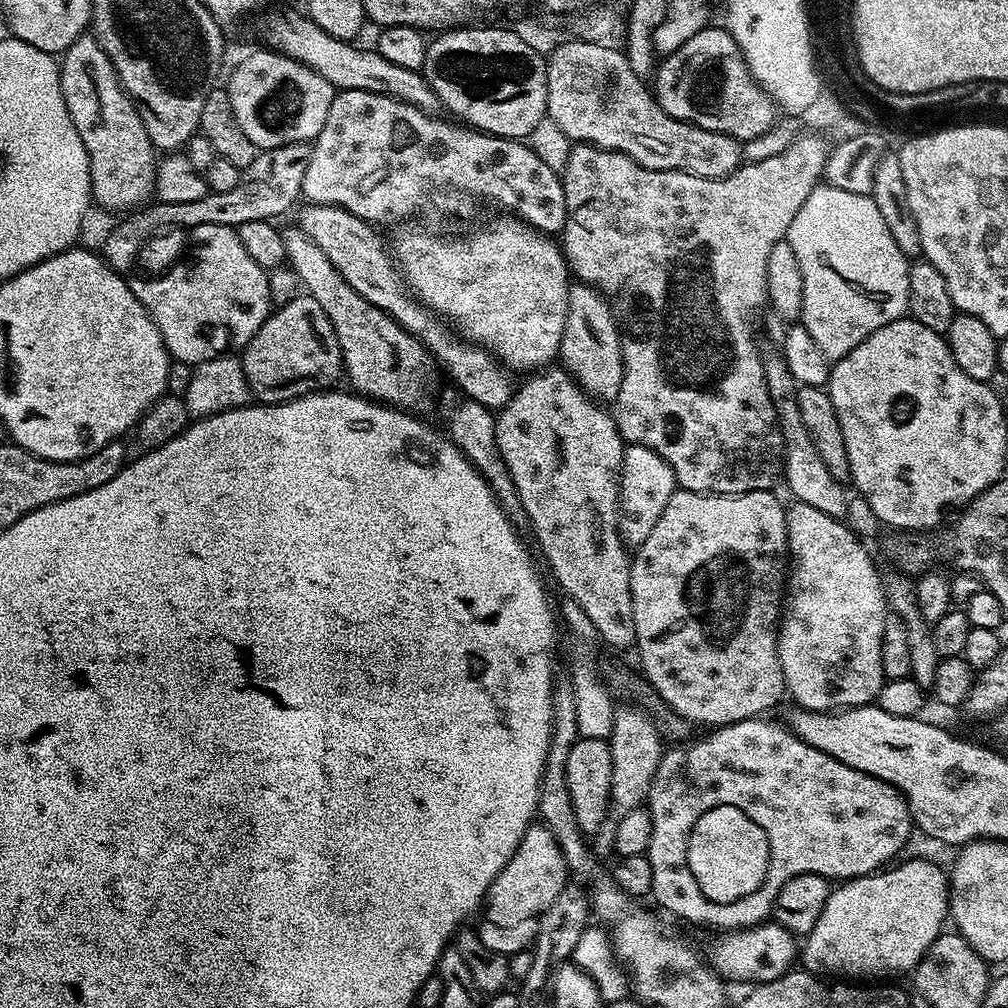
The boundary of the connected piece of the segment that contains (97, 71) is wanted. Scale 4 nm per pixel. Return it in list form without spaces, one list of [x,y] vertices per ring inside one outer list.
[[[85,34],[62,53],[59,65],[62,98],[66,98],[66,110],[70,110],[74,130],[78,130],[90,158],[93,201],[119,214],[145,207],[156,191],[158,152],[146,134],[146,126],[142,126],[136,105],[120,85],[110,58],[106,58],[106,50],[98,46],[95,36]]]

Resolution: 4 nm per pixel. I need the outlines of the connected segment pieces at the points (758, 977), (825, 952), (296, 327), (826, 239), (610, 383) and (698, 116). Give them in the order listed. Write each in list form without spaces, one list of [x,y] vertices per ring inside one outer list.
[[[775,922],[756,924],[752,928],[724,930],[712,944],[711,963],[725,981],[752,980],[763,982],[776,980],[793,967],[792,959],[798,956],[798,940],[791,932]]]
[[[908,860],[899,864],[885,867],[870,876],[845,880],[833,887],[818,922],[814,922],[814,930],[803,937],[803,971],[828,978],[861,976],[864,982],[884,982],[887,976],[908,974],[918,966],[929,946],[945,931],[944,920],[946,924],[950,916],[950,876],[932,860]]]
[[[307,294],[279,305],[268,315],[254,338],[244,345],[239,361],[253,397],[261,404],[281,404],[311,392],[331,389],[344,372],[338,334],[334,334],[326,310]]]
[[[827,182],[821,183],[810,194],[810,198],[802,202],[802,210],[794,214],[794,222],[790,222],[786,238],[790,246],[794,246],[794,254],[802,270],[803,326],[810,330],[810,338],[818,342],[828,361],[842,359],[850,354],[850,350],[854,350],[854,346],[870,338],[870,334],[882,330],[882,326],[903,320],[909,315],[910,260],[902,254],[902,250],[898,250],[898,242],[894,242],[890,229],[882,214],[878,214],[878,206],[871,196],[850,194],[850,190],[838,190]]]
[[[573,283],[568,290],[566,326],[562,330],[558,360],[580,383],[580,389],[597,402],[614,402],[618,398],[618,390],[622,390],[624,359],[621,335],[607,298],[588,284]]]
[[[724,26],[703,28],[698,34],[694,34],[694,38],[690,38],[690,42],[682,42],[682,46],[678,50],[667,53],[656,66],[654,95],[656,101],[662,106],[662,110],[666,110],[666,114],[670,114],[670,118],[678,118],[682,122],[693,124],[702,130],[721,132],[741,142],[766,134],[777,123],[777,105],[765,92],[764,87],[750,74],[740,47],[734,42],[727,27]]]

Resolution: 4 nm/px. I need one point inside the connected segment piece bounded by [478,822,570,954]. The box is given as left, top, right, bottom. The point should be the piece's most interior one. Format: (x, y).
(523, 890)

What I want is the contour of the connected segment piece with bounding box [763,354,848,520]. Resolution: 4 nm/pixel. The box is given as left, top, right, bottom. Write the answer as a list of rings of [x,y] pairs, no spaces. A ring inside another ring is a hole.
[[[765,355],[764,377],[766,386],[770,390],[770,398],[774,402],[774,414],[780,422],[780,433],[784,443],[784,471],[783,483],[788,483],[792,491],[791,499],[795,502],[806,502],[806,506],[814,506],[814,510],[822,510],[822,514],[830,514],[830,518],[844,520],[848,512],[848,496],[845,485],[840,484],[826,470],[822,458],[818,458],[818,450],[814,450],[814,442],[810,442],[810,434],[802,423],[802,414],[798,414],[798,402],[796,401],[797,382],[790,374],[783,355]]]

